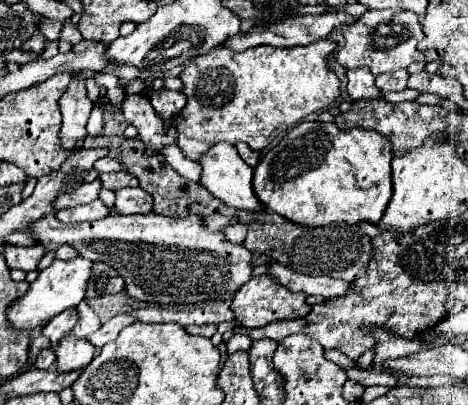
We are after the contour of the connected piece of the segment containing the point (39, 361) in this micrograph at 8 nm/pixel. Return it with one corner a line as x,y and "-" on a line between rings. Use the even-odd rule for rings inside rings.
44,348
44,350
40,350
40,354
38,354
38,358
36,358
34,364
36,364
36,368
44,368
44,370
48,370
48,368
52,368
54,360
56,360
54,352
52,352
50,348

